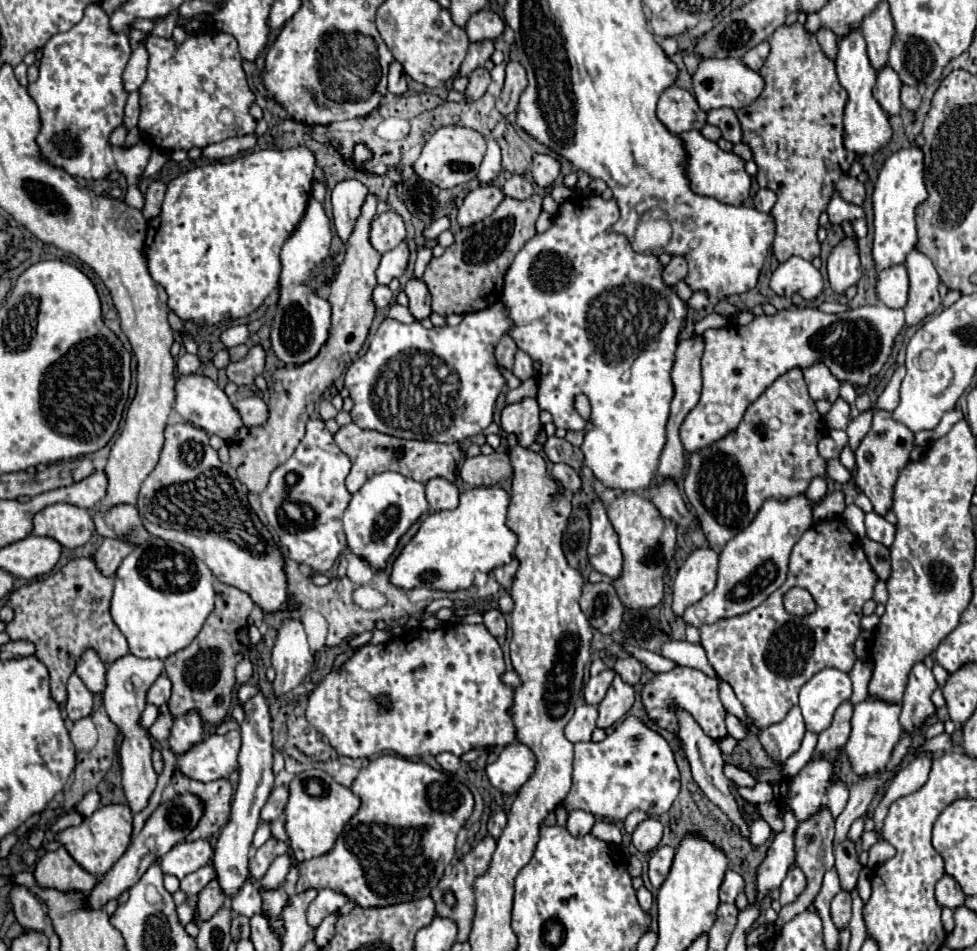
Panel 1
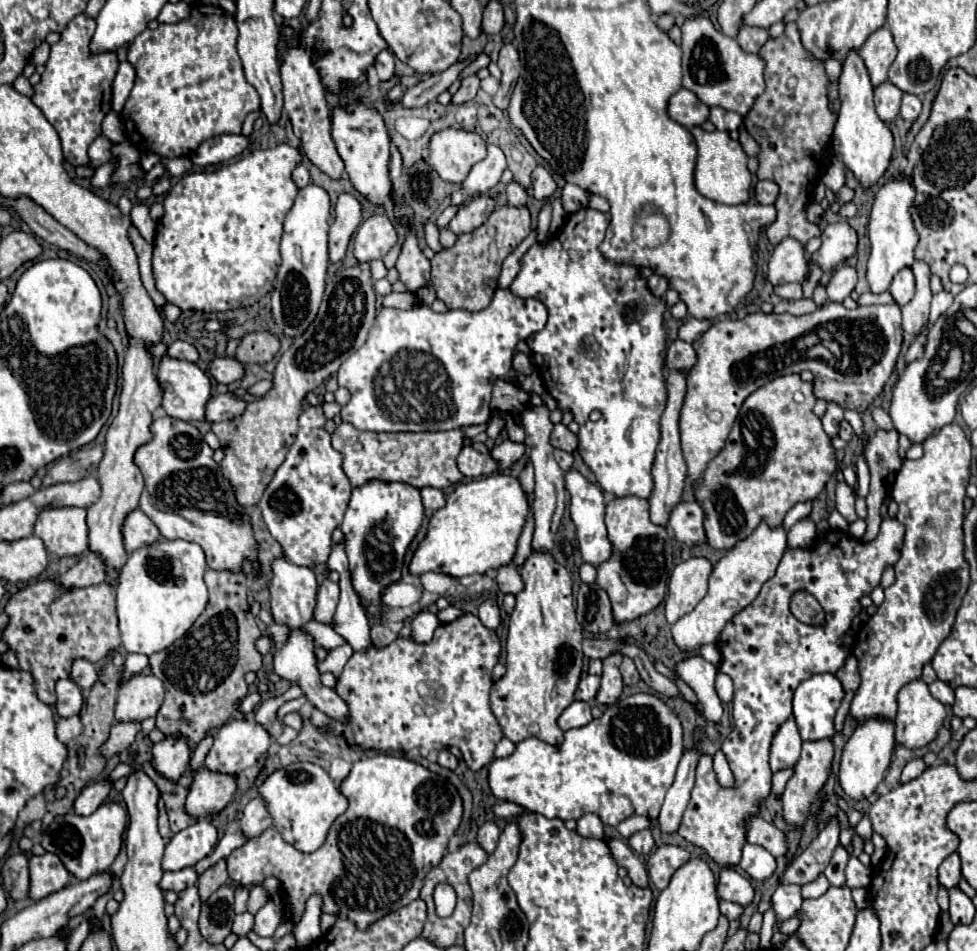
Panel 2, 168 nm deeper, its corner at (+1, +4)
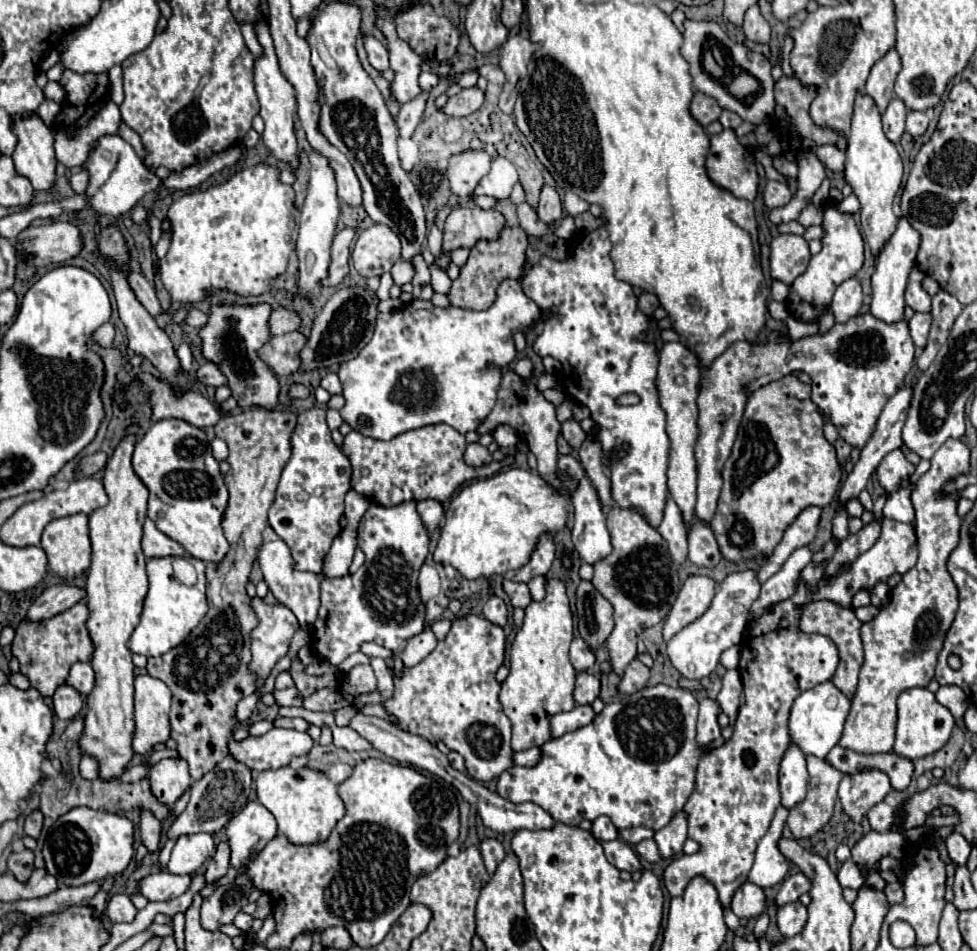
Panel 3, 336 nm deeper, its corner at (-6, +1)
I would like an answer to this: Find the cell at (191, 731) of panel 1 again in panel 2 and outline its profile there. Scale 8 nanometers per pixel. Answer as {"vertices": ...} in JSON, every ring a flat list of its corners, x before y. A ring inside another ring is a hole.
{"vertices":[[170,736,152,748,154,770,170,782,178,782,190,760,190,746,178,736]]}

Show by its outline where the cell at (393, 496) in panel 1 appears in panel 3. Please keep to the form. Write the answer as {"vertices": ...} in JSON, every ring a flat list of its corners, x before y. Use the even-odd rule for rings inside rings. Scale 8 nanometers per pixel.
{"vertices":[[403,501,393,507,383,507,371,503,359,525,359,549,365,553,365,563,355,575,345,575,337,579,321,581,321,609,319,619,313,625,315,649,325,661,339,665,347,655,355,653,363,641,373,641,387,649,403,649,405,641,419,631,423,631,423,603,417,595,417,577,419,569,429,553,429,533,417,513,415,501]]}

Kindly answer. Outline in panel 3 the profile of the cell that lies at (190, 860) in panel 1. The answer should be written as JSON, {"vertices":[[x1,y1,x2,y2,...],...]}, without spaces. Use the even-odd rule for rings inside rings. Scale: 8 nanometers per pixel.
{"vertices":[[209,833,181,835,173,847,167,869,175,875,193,875,213,853,215,843]]}

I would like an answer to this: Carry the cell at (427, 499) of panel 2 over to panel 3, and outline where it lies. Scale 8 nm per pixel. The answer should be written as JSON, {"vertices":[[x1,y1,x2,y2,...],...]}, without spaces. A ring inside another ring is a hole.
{"vertices":[[435,499,419,501,417,503,417,511,419,511,419,517,423,519,423,523,425,523,429,533,439,525,439,521,443,517,443,505,439,501,435,501]]}

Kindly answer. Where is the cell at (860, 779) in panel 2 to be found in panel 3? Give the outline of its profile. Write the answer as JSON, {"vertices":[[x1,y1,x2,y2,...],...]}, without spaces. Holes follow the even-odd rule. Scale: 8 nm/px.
{"vertices":[[863,769,857,773,845,773,839,785,839,799,843,803,845,813,853,821,861,821,865,813,881,803,885,795,891,791,891,783,887,773,879,769]]}

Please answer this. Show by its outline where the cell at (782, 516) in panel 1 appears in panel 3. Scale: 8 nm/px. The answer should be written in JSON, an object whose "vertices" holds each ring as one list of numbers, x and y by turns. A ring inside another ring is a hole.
{"vertices":[[745,569,745,571,735,571,729,573,723,583,719,583,719,589,709,605,709,609,683,627,669,643,667,643,667,655,677,671,683,673,687,679,701,679,707,677,719,663,719,655,741,643,743,631,747,627,747,617,751,611,751,605,757,601,761,591,761,583,757,579,757,569]]}

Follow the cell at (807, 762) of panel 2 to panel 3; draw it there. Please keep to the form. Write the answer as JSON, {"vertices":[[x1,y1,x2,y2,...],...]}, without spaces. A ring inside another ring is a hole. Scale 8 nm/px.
{"vertices":[[807,755,809,787,801,803,797,803,787,817,787,825,795,839,815,835,833,815,837,799,837,787,843,777,839,769,829,765,825,759]]}

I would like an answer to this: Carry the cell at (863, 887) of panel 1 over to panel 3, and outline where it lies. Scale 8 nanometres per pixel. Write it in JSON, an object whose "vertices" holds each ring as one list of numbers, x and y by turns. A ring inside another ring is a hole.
{"vertices":[[847,859,841,869,837,871,837,879,841,887,851,887,851,889,861,889,865,883,865,873,859,869,859,865,851,859]]}

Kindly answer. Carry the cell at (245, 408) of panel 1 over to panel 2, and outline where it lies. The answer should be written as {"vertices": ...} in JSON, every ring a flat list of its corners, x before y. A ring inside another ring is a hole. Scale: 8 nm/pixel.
{"vertices":[[232,392,212,394,212,400,208,400,208,408,206,408,206,418,204,420,208,424,222,422,222,420,232,420,238,414,242,414,244,408,246,408,246,402,236,398]]}

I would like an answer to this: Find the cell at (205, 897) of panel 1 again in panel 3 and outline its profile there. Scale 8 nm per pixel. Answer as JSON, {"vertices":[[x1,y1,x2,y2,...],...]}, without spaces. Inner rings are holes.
{"vertices":[[219,843,219,845,217,845,215,855,207,861,205,879,207,879,207,883,209,883,209,885,217,883,223,875,227,875,229,867,231,867,231,865,229,865,229,853,231,853,231,849,229,849,229,845,227,845,227,843]]}

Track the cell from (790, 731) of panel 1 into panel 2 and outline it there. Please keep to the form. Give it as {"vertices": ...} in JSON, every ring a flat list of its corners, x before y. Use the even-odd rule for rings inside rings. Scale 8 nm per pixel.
{"vertices":[[788,718,780,730,776,732,770,748,770,768,772,772,784,770,784,768,794,768,796,760,800,758,800,734,794,724,794,718]]}

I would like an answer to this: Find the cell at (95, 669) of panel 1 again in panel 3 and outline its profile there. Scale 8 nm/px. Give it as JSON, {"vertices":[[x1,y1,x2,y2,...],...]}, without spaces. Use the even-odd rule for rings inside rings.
{"vertices":[[75,663,71,667,71,673,69,673,69,679,67,683,71,687,75,687,79,693,83,695,89,695,95,687,95,673,93,673,93,667,89,663]]}

